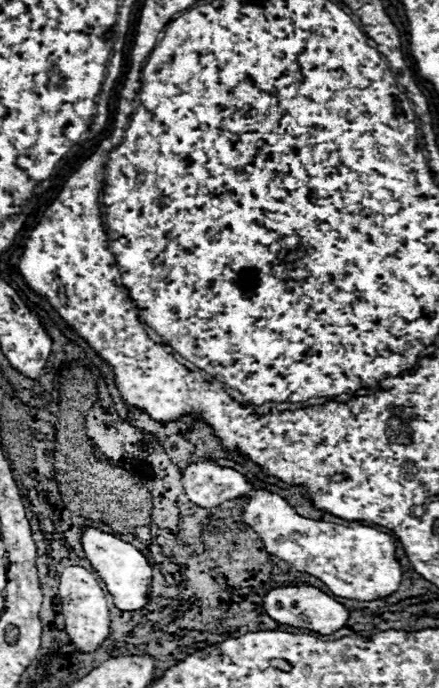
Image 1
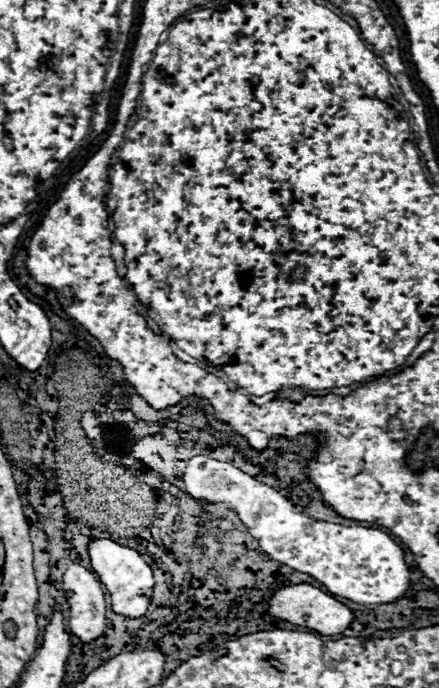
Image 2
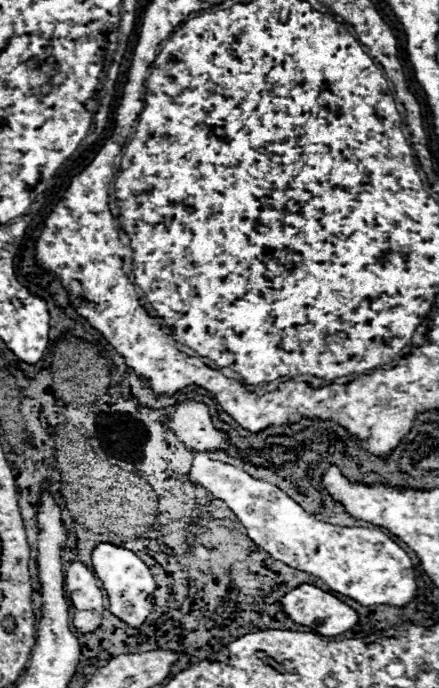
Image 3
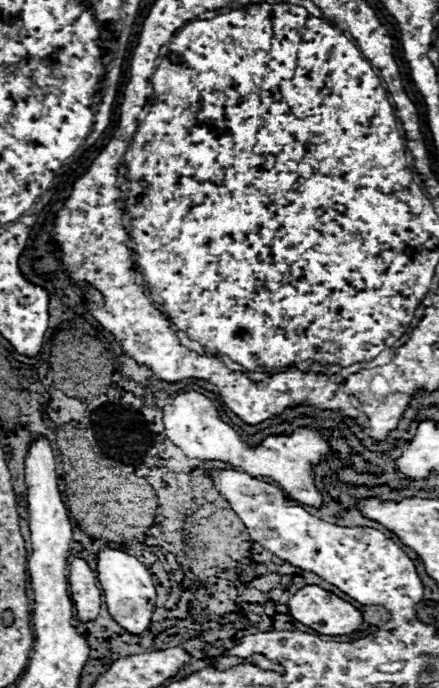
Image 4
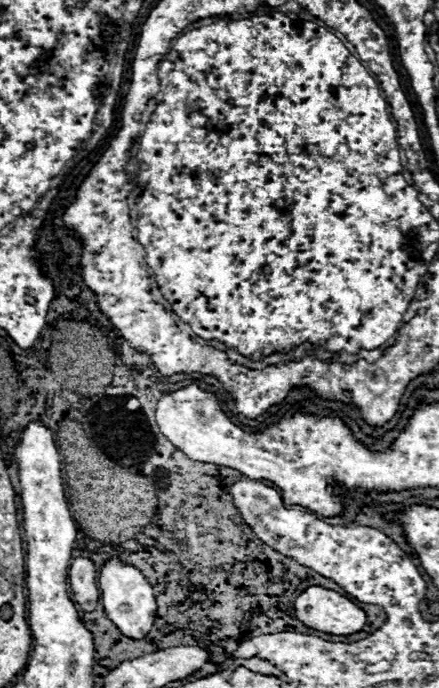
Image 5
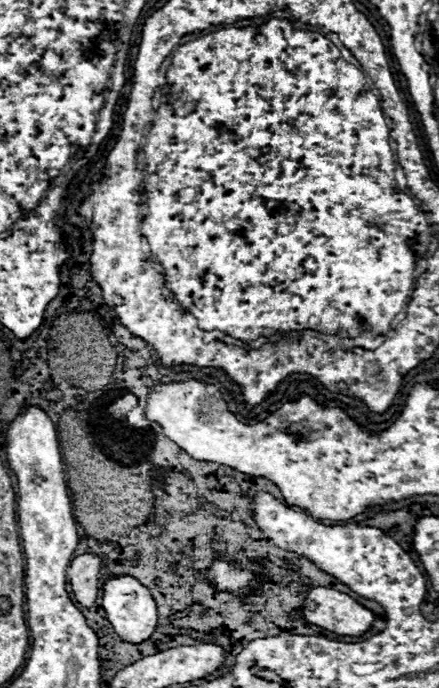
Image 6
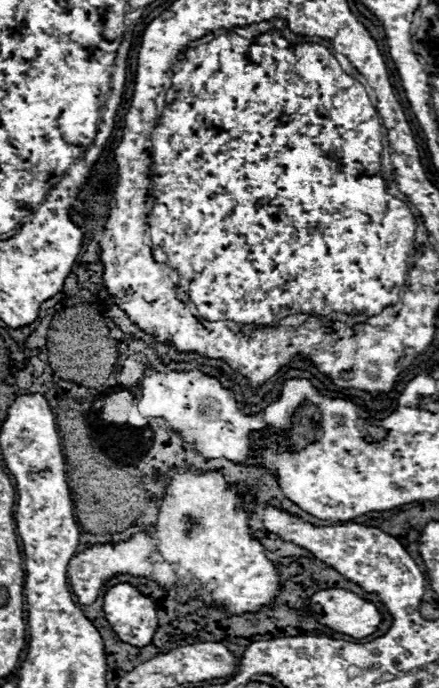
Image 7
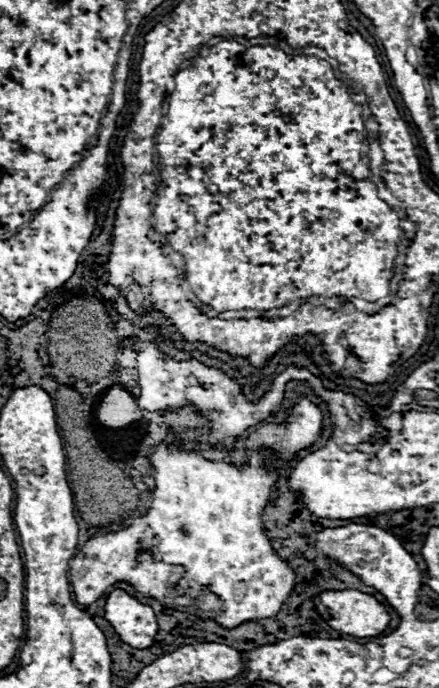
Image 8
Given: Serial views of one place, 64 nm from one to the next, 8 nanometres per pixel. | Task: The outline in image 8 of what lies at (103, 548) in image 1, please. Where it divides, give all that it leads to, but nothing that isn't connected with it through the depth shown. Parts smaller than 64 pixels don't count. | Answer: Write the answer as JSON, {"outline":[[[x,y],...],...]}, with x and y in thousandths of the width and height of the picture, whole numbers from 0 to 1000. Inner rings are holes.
{"outline":[[[278,855],[246,863],[237,898],[255,907],[278,933],[314,945],[346,939],[360,919],[351,887]]]}

